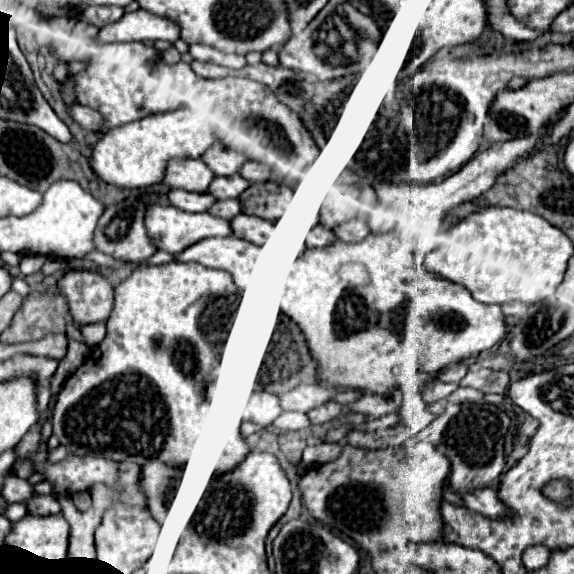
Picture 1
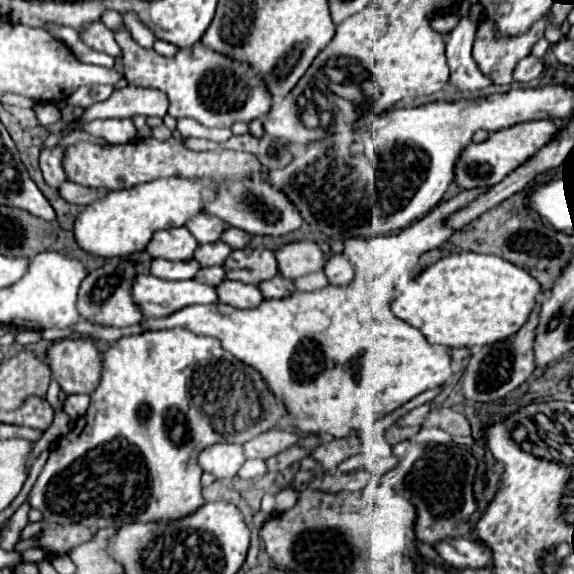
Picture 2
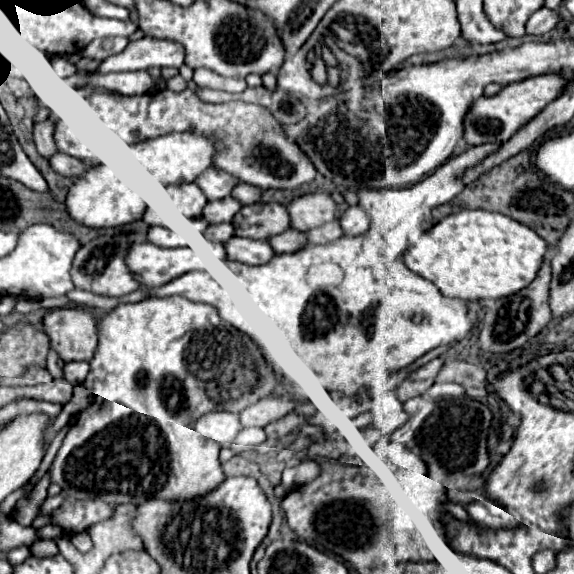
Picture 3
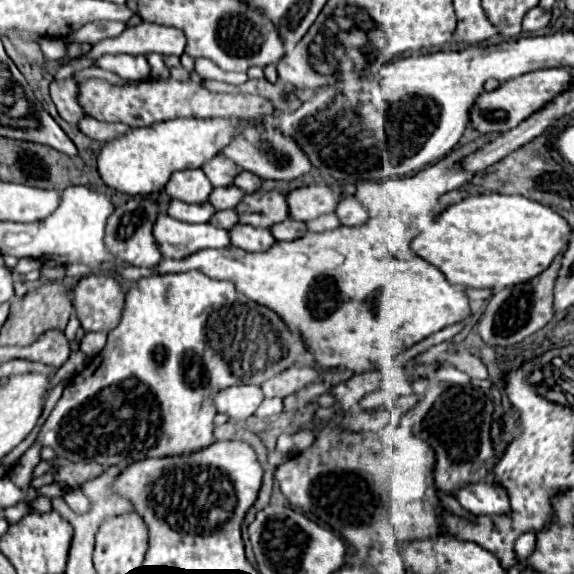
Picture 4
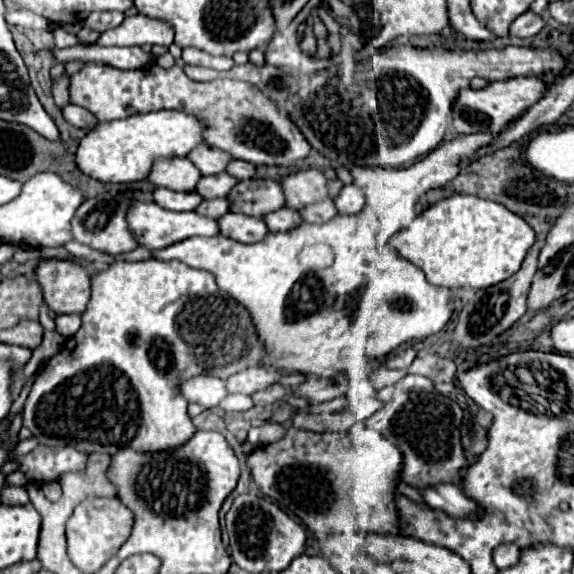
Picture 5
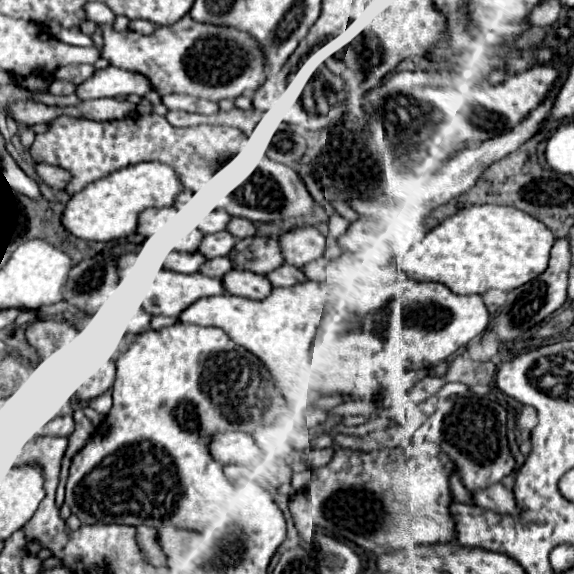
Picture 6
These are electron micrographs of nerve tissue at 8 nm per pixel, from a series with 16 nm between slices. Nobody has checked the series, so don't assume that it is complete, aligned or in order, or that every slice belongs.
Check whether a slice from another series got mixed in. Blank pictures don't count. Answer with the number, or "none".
none

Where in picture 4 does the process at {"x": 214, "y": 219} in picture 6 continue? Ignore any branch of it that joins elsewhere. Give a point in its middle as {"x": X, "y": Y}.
{"x": 221, "y": 172}

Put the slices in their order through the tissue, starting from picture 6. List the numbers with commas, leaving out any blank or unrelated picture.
6, 1, 5, 3, 2, 4

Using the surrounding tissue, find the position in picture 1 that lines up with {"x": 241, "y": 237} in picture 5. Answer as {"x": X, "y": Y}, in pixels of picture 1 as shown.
{"x": 255, "y": 239}

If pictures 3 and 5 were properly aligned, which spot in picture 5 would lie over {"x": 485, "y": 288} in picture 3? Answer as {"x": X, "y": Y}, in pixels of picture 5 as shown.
{"x": 468, "y": 277}

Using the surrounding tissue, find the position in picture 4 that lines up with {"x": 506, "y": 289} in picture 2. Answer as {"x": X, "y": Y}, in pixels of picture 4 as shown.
{"x": 533, "y": 228}

